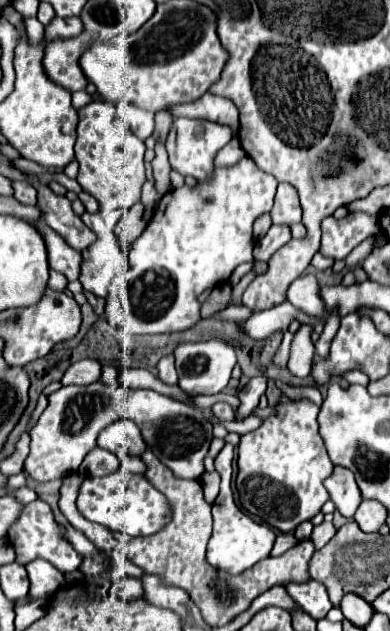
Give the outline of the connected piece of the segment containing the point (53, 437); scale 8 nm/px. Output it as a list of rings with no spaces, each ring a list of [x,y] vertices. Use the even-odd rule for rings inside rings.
[[[101,381],[91,383],[91,385],[69,385],[69,387],[61,387],[59,391],[49,395],[49,405],[47,409],[41,413],[37,425],[31,429],[31,453],[25,459],[25,469],[33,479],[39,481],[49,481],[49,479],[63,479],[65,475],[69,475],[71,471],[77,471],[77,467],[81,465],[83,457],[95,447],[95,439],[97,433],[119,421],[119,419],[131,419],[139,425],[139,429],[143,431],[143,439],[147,443],[147,447],[151,447],[151,451],[157,455],[157,459],[167,465],[177,477],[181,479],[199,479],[205,471],[203,467],[203,459],[209,453],[209,445],[213,441],[213,425],[205,419],[205,415],[193,407],[187,405],[183,401],[177,401],[173,397],[161,395],[157,391],[151,389],[127,389],[123,385],[105,385]]]

